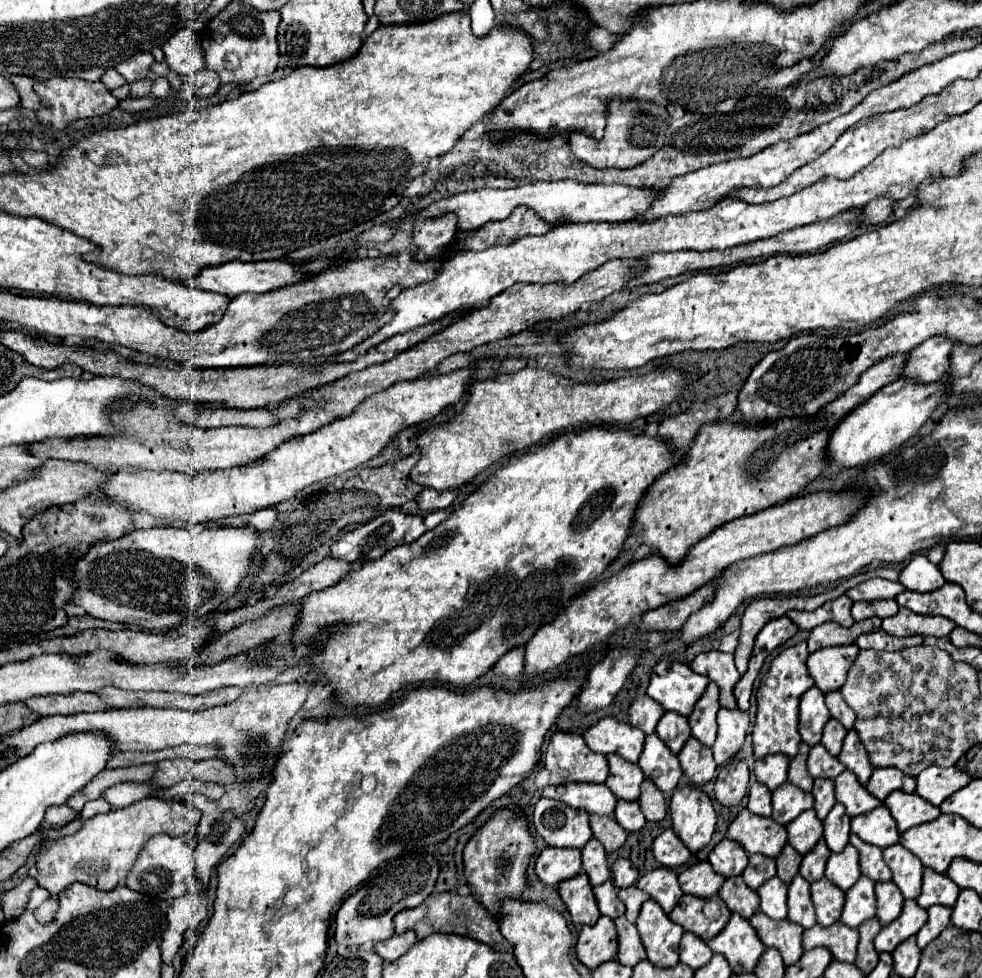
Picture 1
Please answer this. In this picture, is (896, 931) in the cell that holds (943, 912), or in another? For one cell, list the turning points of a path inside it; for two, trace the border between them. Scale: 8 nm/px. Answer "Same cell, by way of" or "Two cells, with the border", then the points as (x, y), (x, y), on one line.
Two cells, with the border (916, 936), (918, 934), (918, 931), (920, 931), (920, 929), (926, 924), (927, 910)

